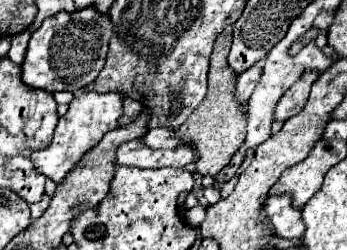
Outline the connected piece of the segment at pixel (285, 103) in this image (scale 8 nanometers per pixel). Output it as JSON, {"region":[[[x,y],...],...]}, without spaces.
{"region":[[[306,70],[300,76],[300,80],[278,102],[278,106],[276,106],[276,120],[288,120],[288,118],[296,116],[306,106],[310,88],[312,88],[312,84],[316,80],[318,80],[318,72],[316,70]]]}

